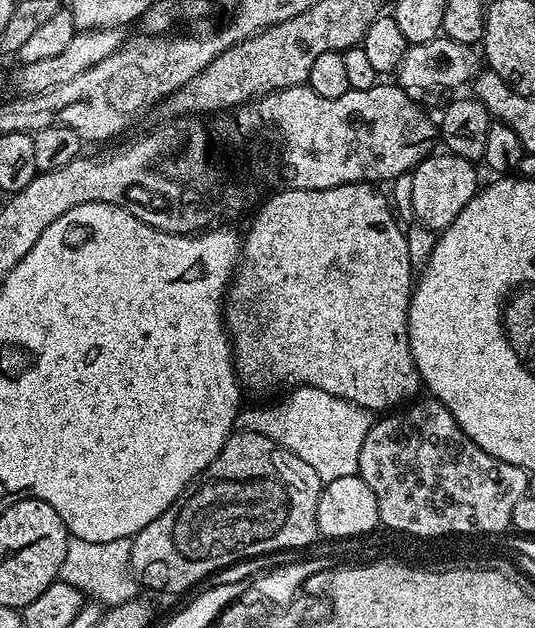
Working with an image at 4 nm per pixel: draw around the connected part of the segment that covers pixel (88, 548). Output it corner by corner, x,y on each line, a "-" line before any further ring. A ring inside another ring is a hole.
74,537
68,538
65,561
61,561
59,579
73,585
77,590
83,592
84,596
108,608
128,603
141,591
141,584
131,569
131,539
81,541

